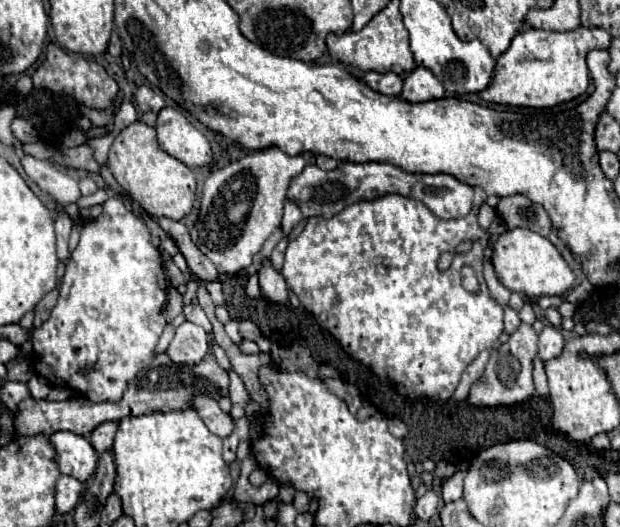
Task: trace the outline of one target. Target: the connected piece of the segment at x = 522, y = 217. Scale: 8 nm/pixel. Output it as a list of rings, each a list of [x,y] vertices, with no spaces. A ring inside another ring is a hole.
[[[515,194],[515,196],[499,198],[497,212],[501,214],[501,218],[509,230],[527,228],[527,230],[533,230],[543,236],[549,236],[549,232],[551,232],[551,220],[549,220],[545,208],[531,202],[527,196]]]

